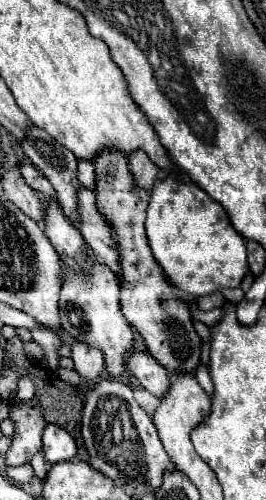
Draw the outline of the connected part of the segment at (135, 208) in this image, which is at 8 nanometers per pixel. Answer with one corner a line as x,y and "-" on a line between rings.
105,151
93,163
97,169
97,205
117,231
119,253
123,265
121,279
121,311
127,321
143,335
147,351
169,373
191,373
199,367
201,339
193,327
189,307
175,299
173,285
165,279
161,267
155,263
145,235
145,211
149,205
149,193
133,189
133,177
129,177
129,163
125,155

